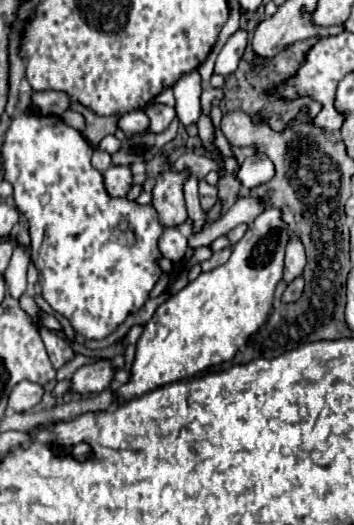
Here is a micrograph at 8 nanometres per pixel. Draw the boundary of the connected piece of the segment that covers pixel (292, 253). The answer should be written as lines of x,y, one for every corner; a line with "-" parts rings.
290,235
290,241
286,245
286,259
284,259
284,281
290,283
292,279
300,277
306,265
306,253
304,245
298,237

